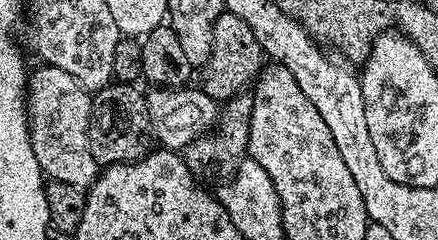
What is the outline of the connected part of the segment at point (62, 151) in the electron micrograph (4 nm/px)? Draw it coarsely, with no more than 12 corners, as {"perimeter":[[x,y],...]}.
{"perimeter":[[42,64],[27,81],[29,134],[49,181],[85,191],[93,98]]}

